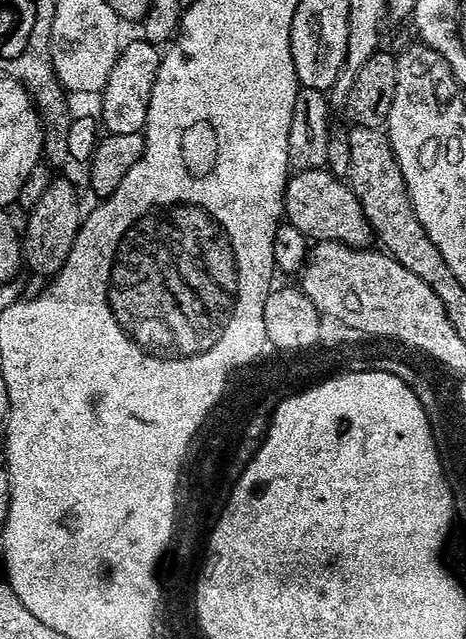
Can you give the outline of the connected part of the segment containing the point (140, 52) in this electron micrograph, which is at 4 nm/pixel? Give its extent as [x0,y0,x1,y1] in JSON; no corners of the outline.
[98,40,161,134]

